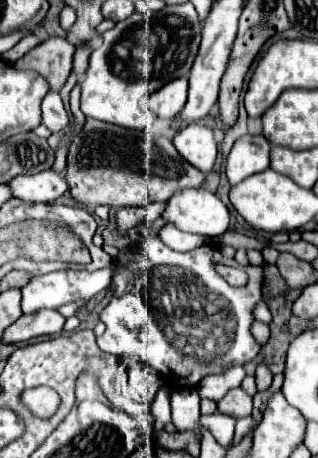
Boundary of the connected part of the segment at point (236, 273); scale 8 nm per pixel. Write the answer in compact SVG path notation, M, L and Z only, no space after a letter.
M216 264L216 272L232 286L244 286L248 276L242 268L230 268L230 266L224 266L224 264Z

